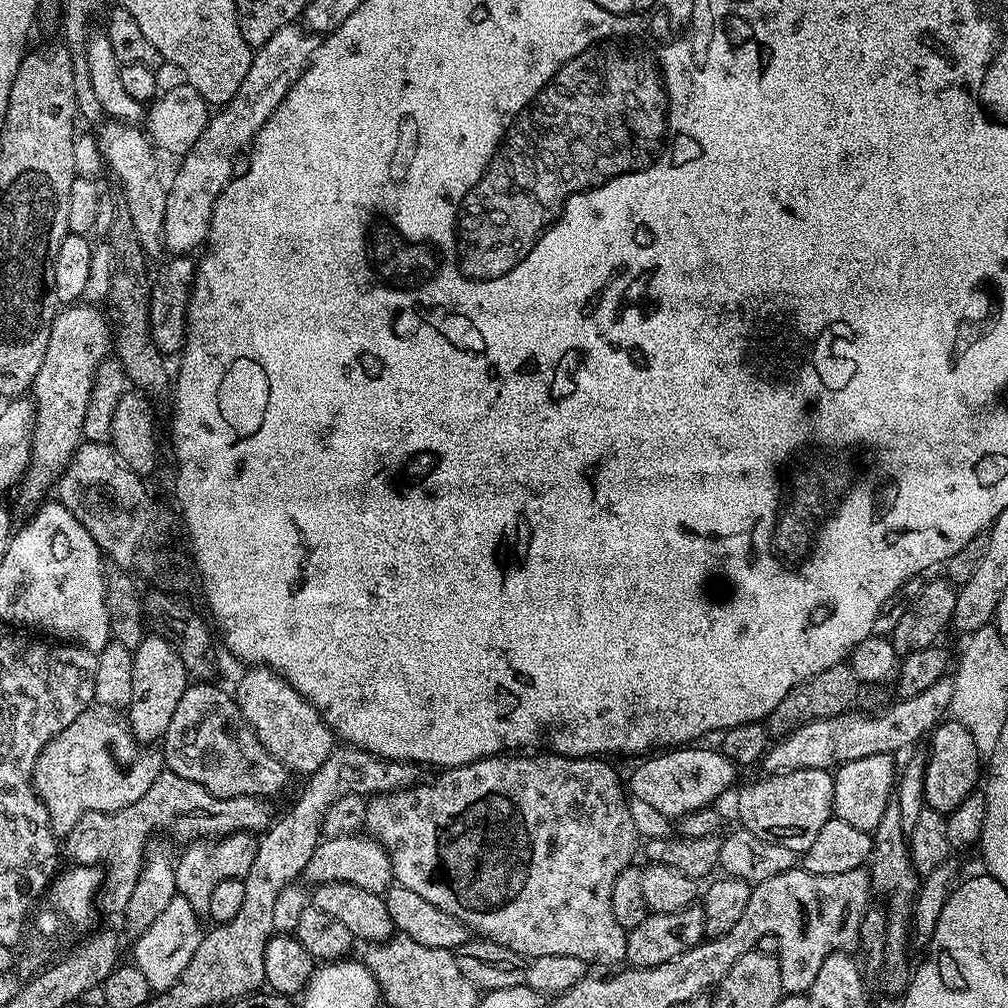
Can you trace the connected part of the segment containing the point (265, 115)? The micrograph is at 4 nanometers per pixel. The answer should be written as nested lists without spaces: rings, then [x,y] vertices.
[[[291,23],[253,51],[250,70],[246,70],[238,94],[222,105],[217,111],[220,113],[209,119],[198,142],[179,157],[180,165],[172,176],[172,184],[170,180],[167,185],[164,246],[169,253],[192,254],[196,247],[199,249],[207,241],[214,202],[234,175],[232,156],[251,145],[256,131],[268,121],[293,82],[308,67],[316,45],[317,41],[307,31]]]

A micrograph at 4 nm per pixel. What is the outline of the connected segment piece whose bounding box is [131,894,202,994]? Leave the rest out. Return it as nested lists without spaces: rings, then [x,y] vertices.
[[[178,894],[174,898],[170,898],[166,910],[162,910],[162,914],[158,914],[158,919],[151,924],[150,930],[135,937],[133,944],[136,945],[132,948],[133,957],[131,956],[131,959],[136,968],[142,970],[146,982],[150,982],[153,993],[159,994],[165,992],[170,986],[174,986],[174,982],[178,982],[182,970],[186,970],[186,966],[190,966],[190,958],[194,958],[194,950],[198,950],[202,935],[199,920],[201,919],[190,906],[190,902],[186,902],[186,898],[182,898]]]

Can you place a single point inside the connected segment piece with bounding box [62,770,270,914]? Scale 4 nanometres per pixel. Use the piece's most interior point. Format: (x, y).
(115, 839)

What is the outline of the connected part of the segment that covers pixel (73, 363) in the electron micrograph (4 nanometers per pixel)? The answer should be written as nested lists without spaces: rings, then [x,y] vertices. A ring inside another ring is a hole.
[[[84,302],[64,306],[52,319],[46,354],[42,358],[36,382],[30,389],[34,397],[32,456],[28,459],[28,469],[14,489],[16,508],[24,518],[34,515],[37,508],[45,503],[47,496],[44,495],[57,487],[82,443],[82,422],[86,418],[86,406],[96,368],[110,352],[110,324],[105,313],[103,316],[96,308],[99,307]]]

